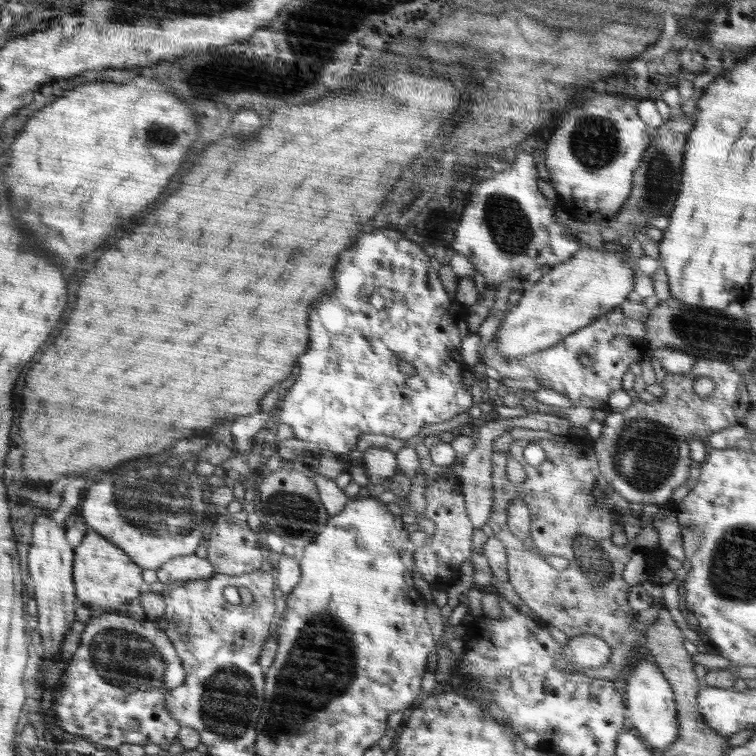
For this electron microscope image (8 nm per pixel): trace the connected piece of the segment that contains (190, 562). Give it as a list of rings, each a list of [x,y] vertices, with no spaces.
[[[195,553],[176,556],[162,564],[156,572],[160,582],[171,585],[188,580],[210,578],[215,573],[208,559],[200,558]]]

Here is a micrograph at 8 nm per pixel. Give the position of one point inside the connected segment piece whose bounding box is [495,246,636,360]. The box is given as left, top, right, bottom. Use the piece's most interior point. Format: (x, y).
(588, 285)

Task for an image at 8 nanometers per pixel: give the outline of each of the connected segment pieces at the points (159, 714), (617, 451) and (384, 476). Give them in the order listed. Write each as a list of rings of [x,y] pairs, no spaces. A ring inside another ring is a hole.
[[[99,610],[98,615],[88,620],[86,629],[81,634],[81,642],[72,659],[66,664],[66,676],[63,678],[63,688],[56,691],[54,696],[55,721],[64,732],[83,736],[84,739],[108,748],[118,748],[120,744],[158,744],[166,749],[176,741],[176,734],[181,724],[166,709],[166,692],[182,686],[186,680],[186,672],[182,668],[180,656],[162,632],[160,622],[144,620],[138,621],[120,615],[118,612],[104,612]]]
[[[718,358],[697,359],[688,373],[668,373],[662,383],[666,390],[664,396],[656,396],[656,399],[650,403],[634,399],[623,412],[610,411],[602,422],[604,426],[602,435],[593,444],[596,460],[598,460],[598,470],[604,476],[604,480],[629,502],[664,505],[670,501],[676,488],[690,484],[688,478],[690,468],[695,465],[690,459],[690,442],[686,438],[689,435],[696,435],[706,442],[708,436],[714,432],[731,428],[731,426],[744,425],[748,411],[752,407],[742,374],[728,362]],[[702,377],[710,378],[716,386],[714,391],[706,397],[700,397],[693,389],[694,382]]]
[[[370,447],[363,453],[363,468],[372,484],[386,486],[389,479],[400,472],[396,454],[382,447]]]

